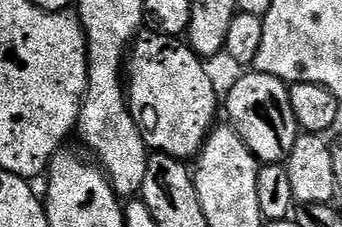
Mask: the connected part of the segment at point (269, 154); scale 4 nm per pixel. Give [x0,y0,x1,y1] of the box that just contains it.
[227,72,298,164]

